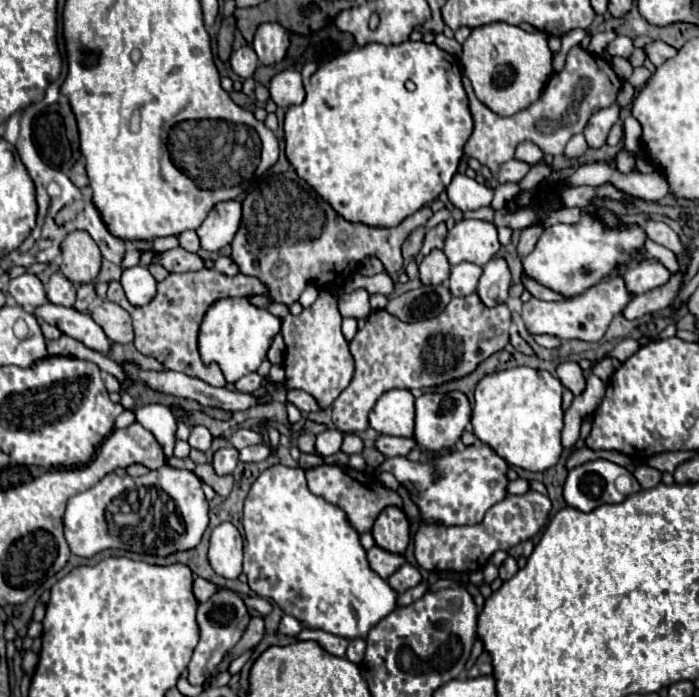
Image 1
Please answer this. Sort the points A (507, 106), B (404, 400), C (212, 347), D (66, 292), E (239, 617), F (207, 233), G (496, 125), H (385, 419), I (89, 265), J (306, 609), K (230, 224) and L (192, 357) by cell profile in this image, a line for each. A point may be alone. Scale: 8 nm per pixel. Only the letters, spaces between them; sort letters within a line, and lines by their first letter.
A
B H
C
D
E
F K
G
I
J
L

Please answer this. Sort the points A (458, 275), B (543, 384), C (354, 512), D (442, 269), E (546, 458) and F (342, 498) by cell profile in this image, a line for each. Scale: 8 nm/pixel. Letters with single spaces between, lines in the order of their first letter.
A
B E
C F
D

